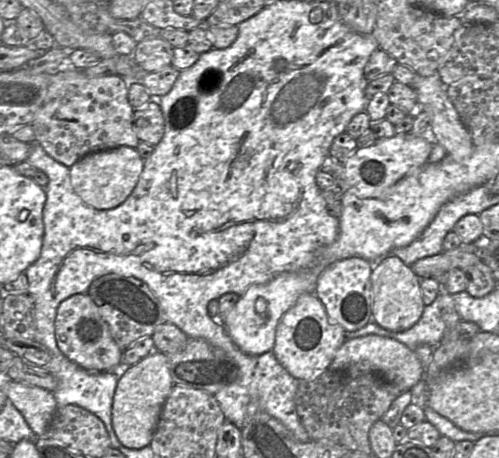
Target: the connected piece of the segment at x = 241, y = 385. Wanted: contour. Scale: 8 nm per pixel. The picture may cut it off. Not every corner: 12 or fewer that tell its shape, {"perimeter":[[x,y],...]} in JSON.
{"perimeter":[[234,344],[233,383],[213,395],[241,429],[266,412],[299,441],[313,441],[296,410],[299,380],[273,351]]}

